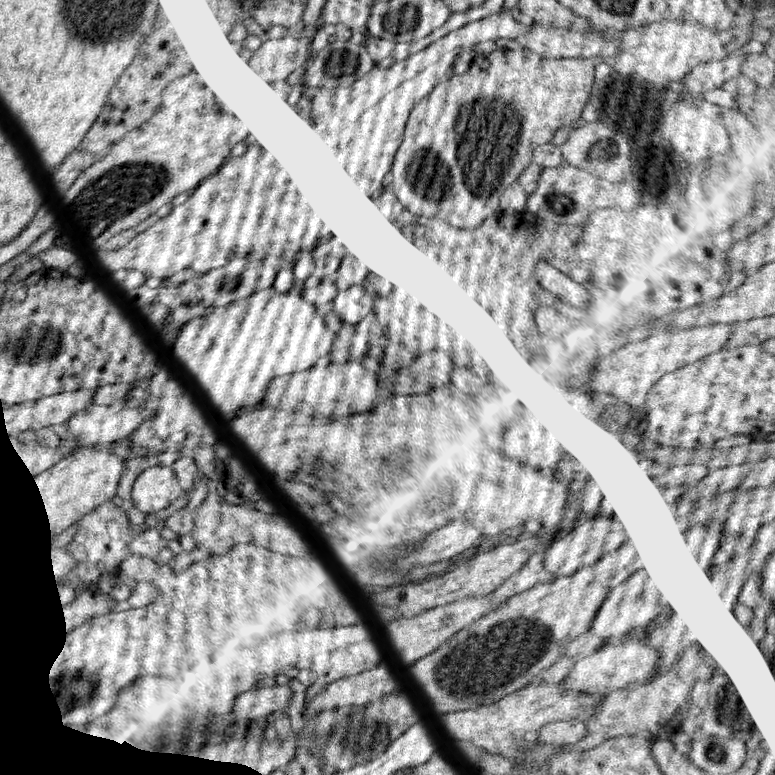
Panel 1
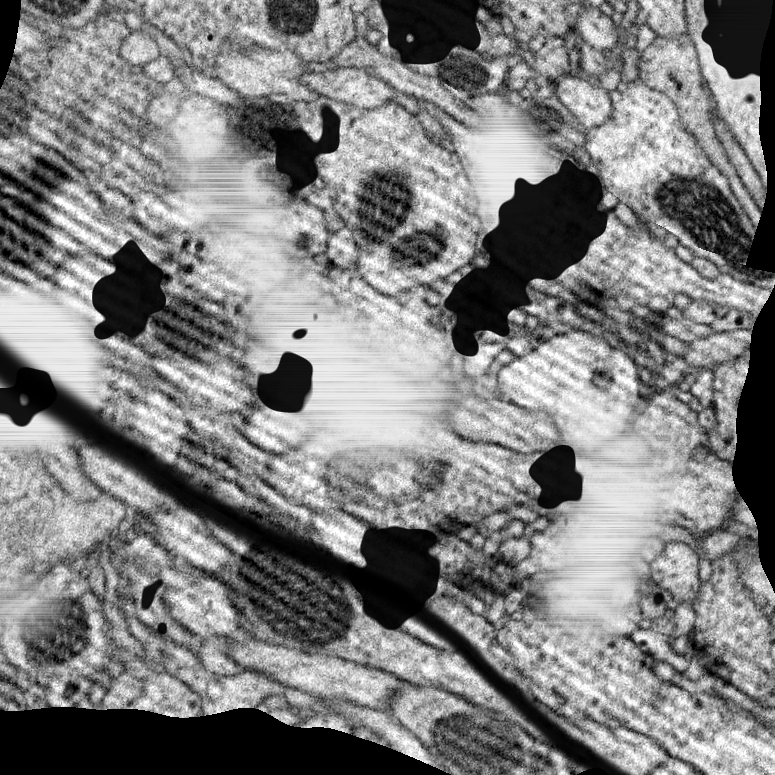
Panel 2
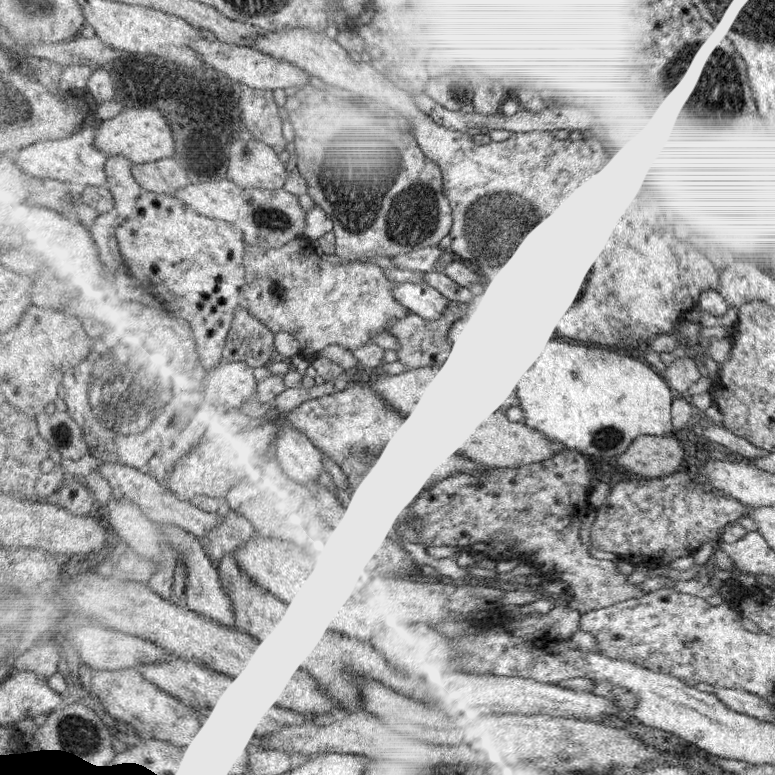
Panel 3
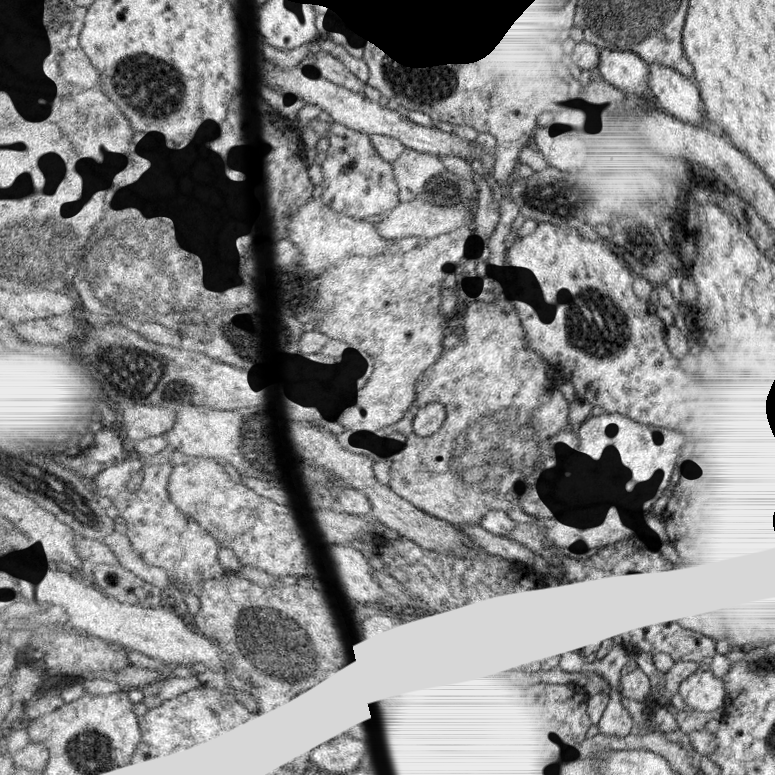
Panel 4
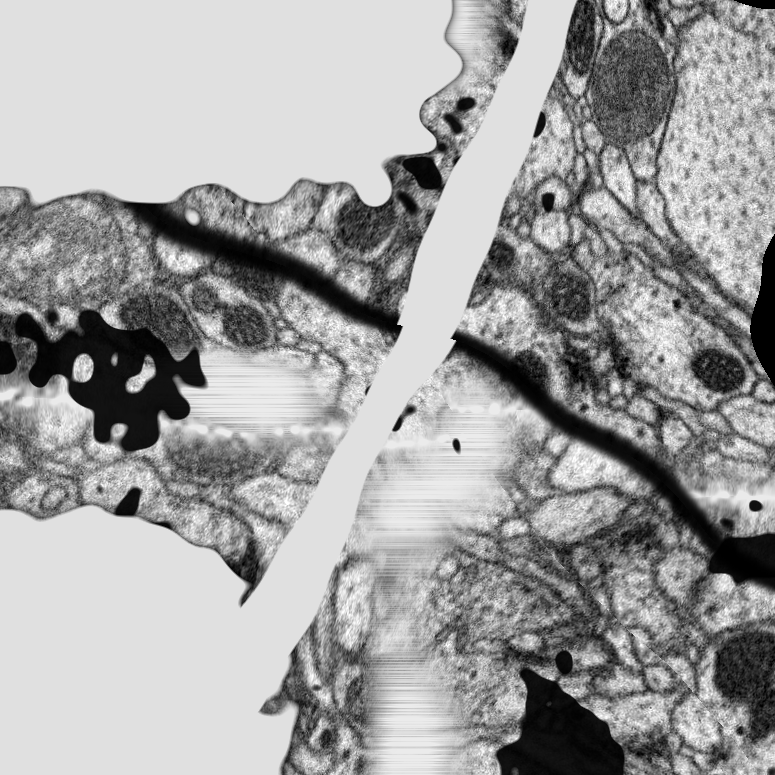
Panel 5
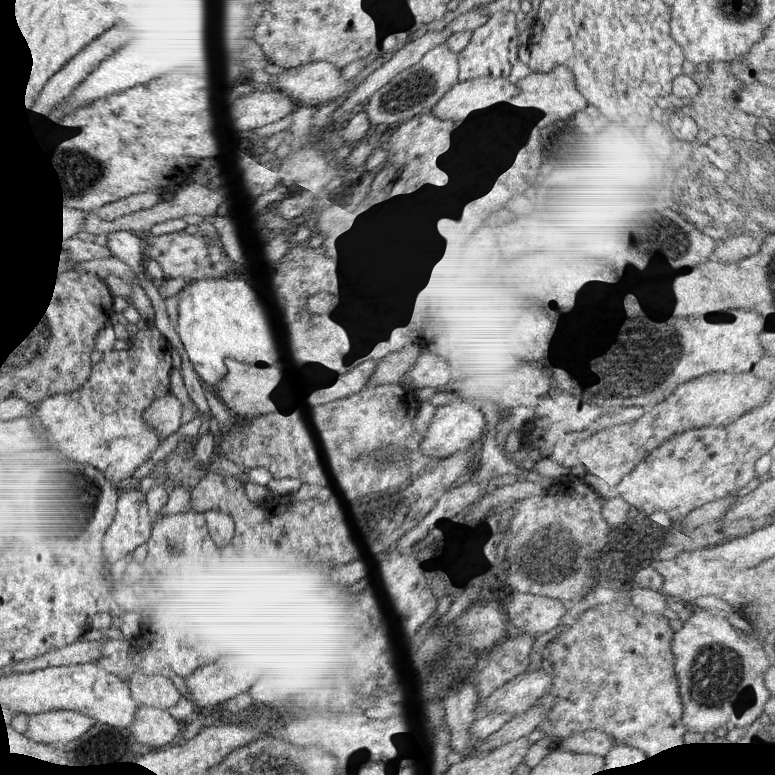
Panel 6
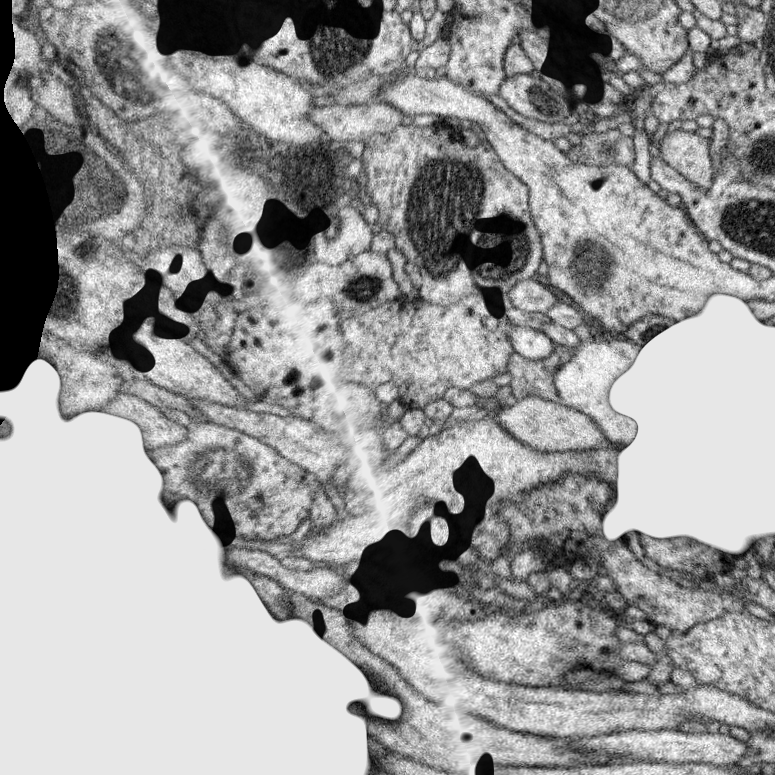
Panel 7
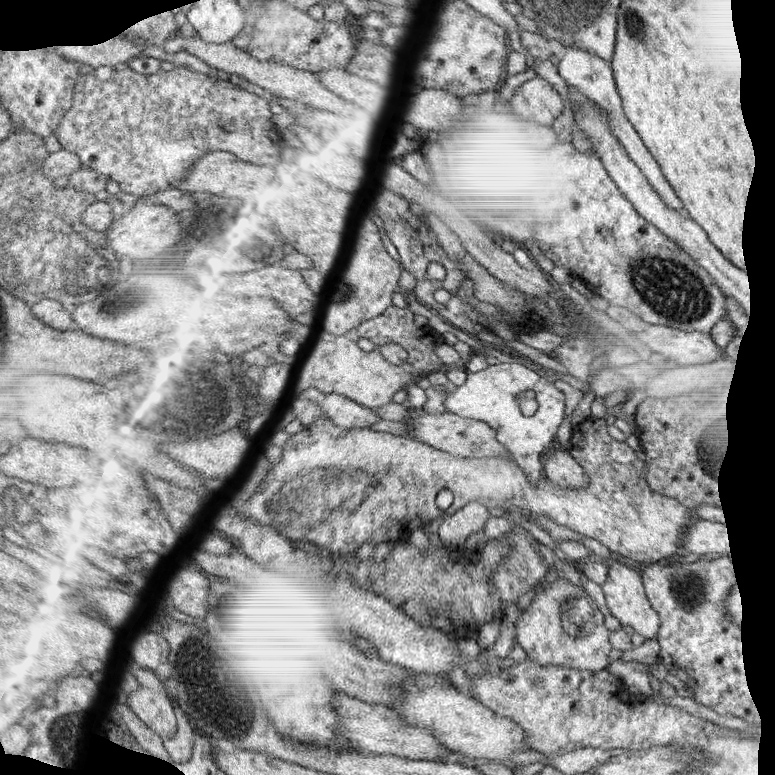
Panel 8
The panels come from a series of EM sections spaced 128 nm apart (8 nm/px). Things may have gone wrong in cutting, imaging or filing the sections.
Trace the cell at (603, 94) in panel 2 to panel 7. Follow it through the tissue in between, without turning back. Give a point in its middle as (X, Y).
(687, 151)

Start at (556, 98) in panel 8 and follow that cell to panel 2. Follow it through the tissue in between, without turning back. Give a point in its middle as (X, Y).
(601, 32)

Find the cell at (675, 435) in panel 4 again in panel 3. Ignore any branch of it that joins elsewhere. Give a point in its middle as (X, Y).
(591, 402)

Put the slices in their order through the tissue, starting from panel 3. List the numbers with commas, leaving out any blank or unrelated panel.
3, 7, 1, 2, 8, 6, 5, 4

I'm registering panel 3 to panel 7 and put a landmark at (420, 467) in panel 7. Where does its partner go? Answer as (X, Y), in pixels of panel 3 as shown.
(300, 418)

